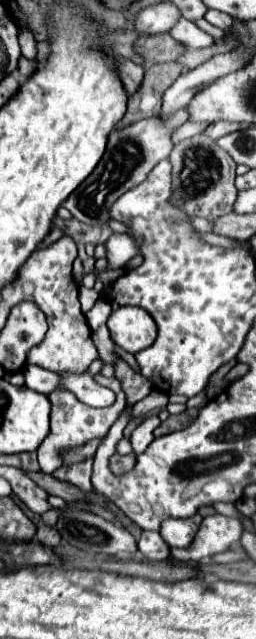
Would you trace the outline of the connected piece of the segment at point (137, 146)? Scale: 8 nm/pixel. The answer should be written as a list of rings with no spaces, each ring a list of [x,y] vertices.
[[[180,110],[180,114],[176,114],[176,118],[172,118],[172,122],[168,122],[168,126],[160,126],[160,122],[152,122],[152,118],[134,122],[128,128],[116,128],[110,132],[108,138],[108,146],[106,146],[106,154],[102,156],[102,162],[96,166],[96,170],[70,194],[70,198],[64,202],[64,206],[72,212],[72,216],[84,224],[90,226],[102,226],[110,220],[110,208],[114,206],[114,202],[128,190],[136,188],[138,184],[142,184],[148,174],[152,172],[152,168],[168,158],[168,154],[172,152],[174,144],[170,140],[170,132],[178,126],[182,126],[188,120],[186,110]]]

